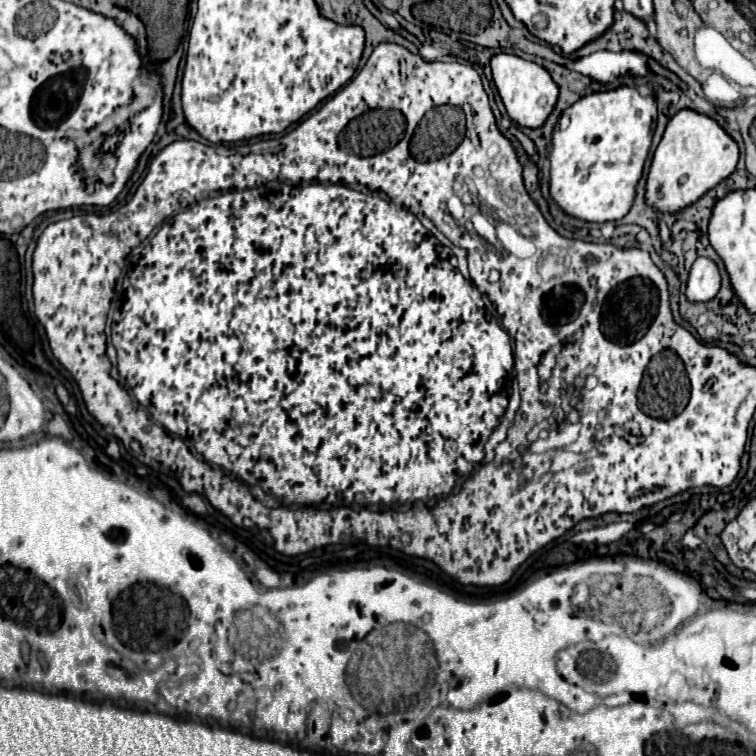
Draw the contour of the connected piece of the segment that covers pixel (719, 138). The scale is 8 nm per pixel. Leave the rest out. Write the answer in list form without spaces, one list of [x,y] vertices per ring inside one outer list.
[[[690,109],[678,111],[666,125],[646,177],[646,205],[658,213],[678,213],[706,191],[728,179],[738,163],[736,141],[710,117]]]

